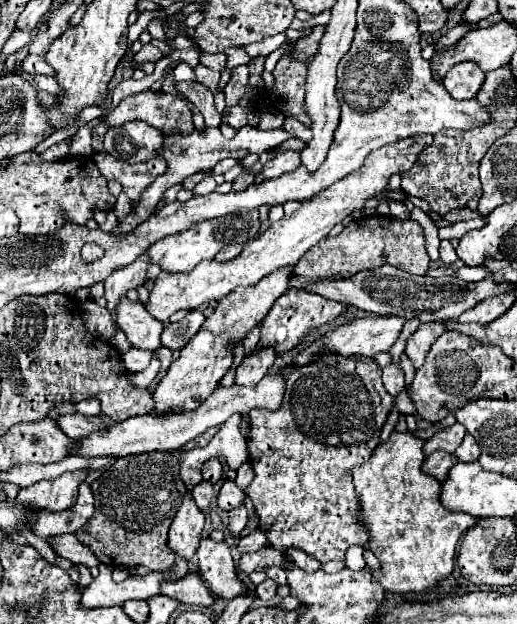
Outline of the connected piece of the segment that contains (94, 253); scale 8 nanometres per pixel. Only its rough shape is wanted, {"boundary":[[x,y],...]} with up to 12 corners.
{"boundary":[[83,245],[83,263],[93,263],[105,255],[101,247]]}

